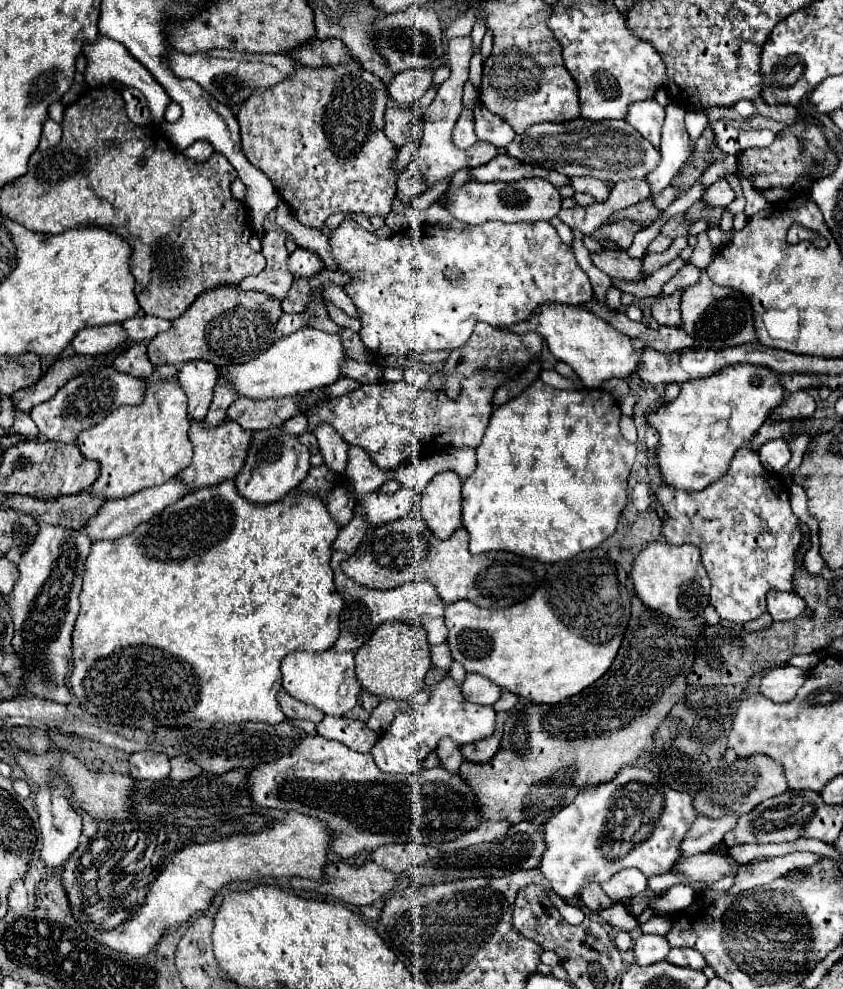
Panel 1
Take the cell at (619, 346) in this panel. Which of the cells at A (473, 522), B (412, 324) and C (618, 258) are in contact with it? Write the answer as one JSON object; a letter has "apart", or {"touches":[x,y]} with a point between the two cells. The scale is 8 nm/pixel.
{"A":{"touches":[590,388]},"B":{"touches":[541,304]},"C":"apart"}

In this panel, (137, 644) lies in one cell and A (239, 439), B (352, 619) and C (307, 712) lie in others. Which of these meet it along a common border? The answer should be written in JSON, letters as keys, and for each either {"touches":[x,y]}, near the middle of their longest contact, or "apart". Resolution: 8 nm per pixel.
{"A":{"touches":[212,486]},"B":{"touches":[339,595]},"C":{"touches":[286,714]}}

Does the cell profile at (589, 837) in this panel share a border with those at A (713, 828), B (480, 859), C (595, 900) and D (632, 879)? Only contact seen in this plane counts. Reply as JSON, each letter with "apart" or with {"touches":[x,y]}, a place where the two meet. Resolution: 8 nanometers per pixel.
{"A":{"touches":[684,836]},"B":{"touches":[543,845]},"C":{"touches":[586,885]},"D":{"touches":[626,868]}}

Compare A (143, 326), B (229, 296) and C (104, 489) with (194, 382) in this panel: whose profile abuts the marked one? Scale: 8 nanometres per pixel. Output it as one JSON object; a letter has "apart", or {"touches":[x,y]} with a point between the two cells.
{"A":"apart","B":{"touches":[200,360]},"C":{"touches":[185,397]}}

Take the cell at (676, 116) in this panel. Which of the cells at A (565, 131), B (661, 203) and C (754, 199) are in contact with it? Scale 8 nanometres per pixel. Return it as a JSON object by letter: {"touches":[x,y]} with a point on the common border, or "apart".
{"A":{"touches":[655,166]},"B":{"touches":[661,190]},"C":"apart"}

